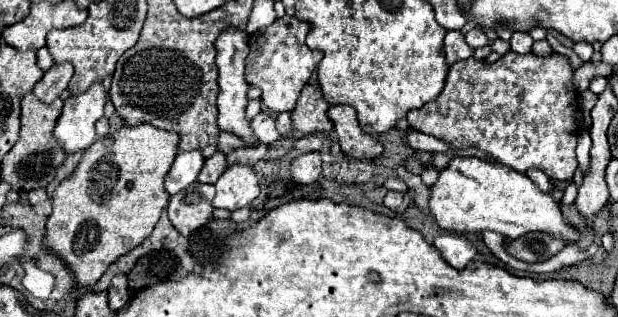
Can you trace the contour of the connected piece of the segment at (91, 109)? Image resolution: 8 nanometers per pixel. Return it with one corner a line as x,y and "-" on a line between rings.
95,83
83,95
69,97
63,103
63,111
53,129
53,137
67,157
93,145
97,137
95,121
103,117
105,99
105,87

